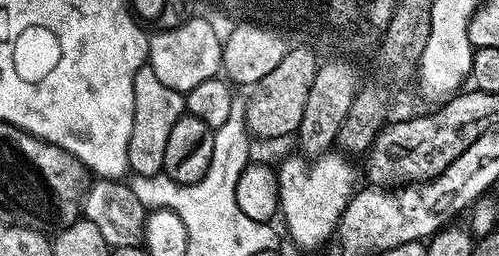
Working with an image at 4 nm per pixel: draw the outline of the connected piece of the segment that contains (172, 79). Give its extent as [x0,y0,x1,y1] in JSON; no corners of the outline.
[147,19,222,93]

